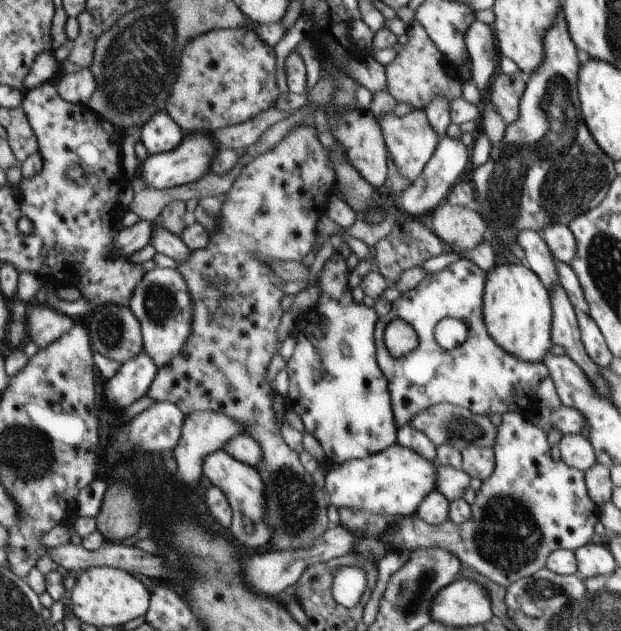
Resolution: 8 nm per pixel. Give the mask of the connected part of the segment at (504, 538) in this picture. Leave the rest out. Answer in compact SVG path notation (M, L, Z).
M508 412L503 415L492 449L496 467L476 492L475 503L471 505L471 519L463 524L453 524L448 520L440 525L430 525L415 515L401 517L397 527L389 527L375 539L381 539L383 545L399 546L409 551L427 547L445 549L457 555L460 563L472 567L505 589L515 581L546 568L547 557L553 551L565 549L574 553L590 544L595 535L594 527L599 521L599 509L589 498L583 473L568 467L563 461L553 461L547 431L541 430L533 421L524 419L518 412Z

